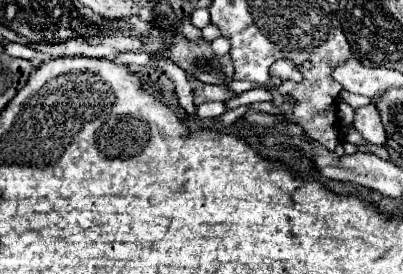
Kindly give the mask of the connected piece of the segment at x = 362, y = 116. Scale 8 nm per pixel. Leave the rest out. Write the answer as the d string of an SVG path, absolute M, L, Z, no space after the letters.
M368 104L364 108L358 108L354 114L352 126L362 134L362 138L370 144L384 146L386 144L386 132L380 122L380 114L374 104Z

